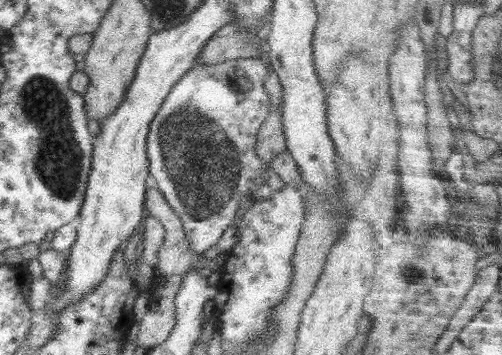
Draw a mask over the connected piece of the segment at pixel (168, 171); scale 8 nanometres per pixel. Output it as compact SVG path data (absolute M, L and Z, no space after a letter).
M262 56L229 60L220 64L194 65L164 99L160 111L149 124L147 155L149 173L166 202L182 221L190 248L203 255L216 246L229 226L252 204L251 193L259 176L267 172L265 162L256 152L257 132L270 112L270 97L265 91L269 66Z

